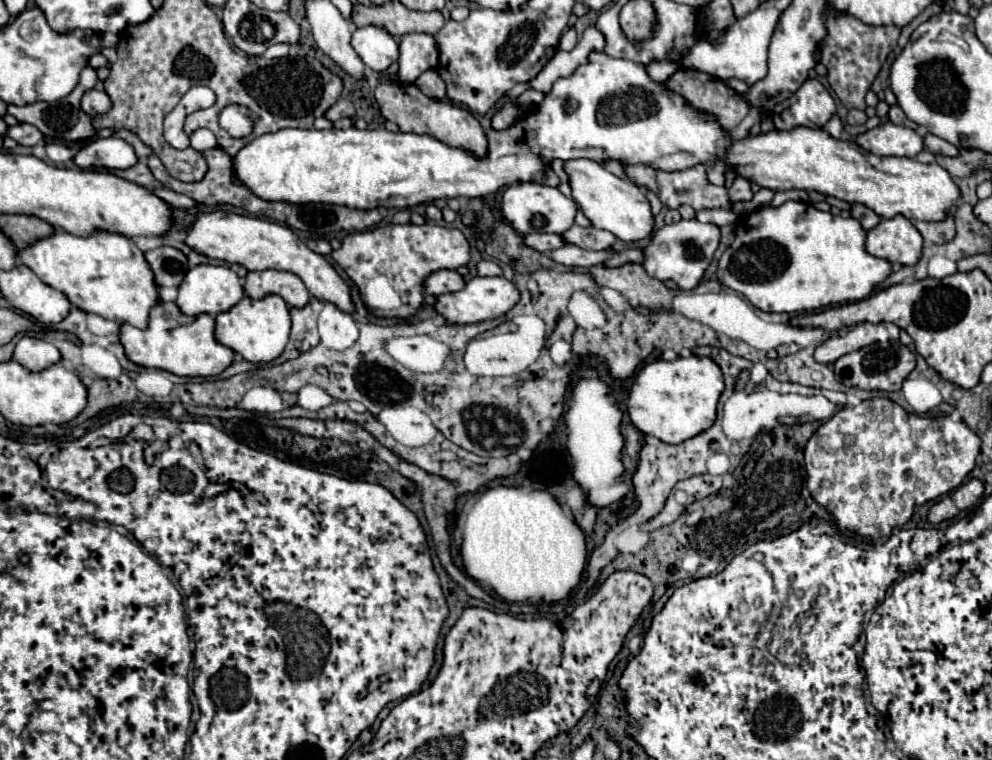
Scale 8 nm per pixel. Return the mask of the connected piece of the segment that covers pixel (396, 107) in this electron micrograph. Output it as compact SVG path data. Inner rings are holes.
M383 82L375 88L375 100L381 108L381 116L387 120L393 120L399 124L401 132L415 132L415 134L431 134L437 140L449 144L449 146L457 146L457 148L465 148L469 152L473 152L475 156L485 156L487 154L487 138L485 132L479 124L479 120L467 110L461 108L453 102L445 102L445 100L433 100L429 96L425 96L415 84L401 84L401 82Z

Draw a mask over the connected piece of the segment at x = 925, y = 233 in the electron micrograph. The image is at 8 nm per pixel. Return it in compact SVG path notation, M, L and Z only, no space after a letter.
M949 212L947 218L941 220L941 222L919 222L919 220L915 220L913 224L915 224L915 228L919 230L919 234L921 234L925 240L935 242L935 244L949 242L949 240L955 236L953 212Z

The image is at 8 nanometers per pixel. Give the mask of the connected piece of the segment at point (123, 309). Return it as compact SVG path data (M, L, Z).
M55 230L55 234L37 240L35 244L29 244L27 248L17 252L17 258L29 266L45 284L49 284L55 290L61 290L71 304L75 304L77 308L91 312L91 314L99 314L107 320L113 320L117 324L131 324L137 328L145 328L147 326L147 316L149 316L149 308L157 304L159 296L157 296L157 288L153 282L153 274L145 262L143 252L129 242L125 236L121 234L111 234L111 232L103 232L103 230L95 230L89 236L73 236L67 234L63 230Z

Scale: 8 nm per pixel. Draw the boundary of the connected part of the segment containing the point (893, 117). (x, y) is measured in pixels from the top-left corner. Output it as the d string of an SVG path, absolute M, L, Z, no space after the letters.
M895 104L895 106L891 106L891 110L889 110L889 120L893 122L893 124L903 124L903 126L909 126L909 128L919 128L915 122L911 122L907 116L905 116L905 112Z

